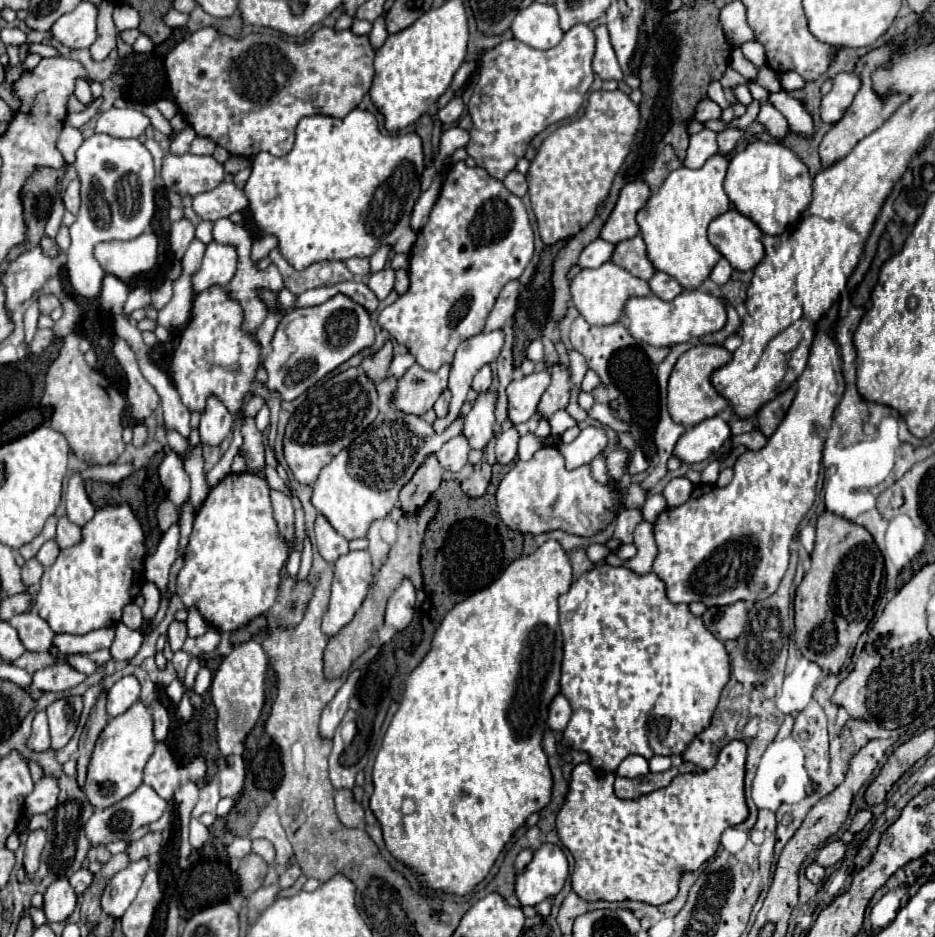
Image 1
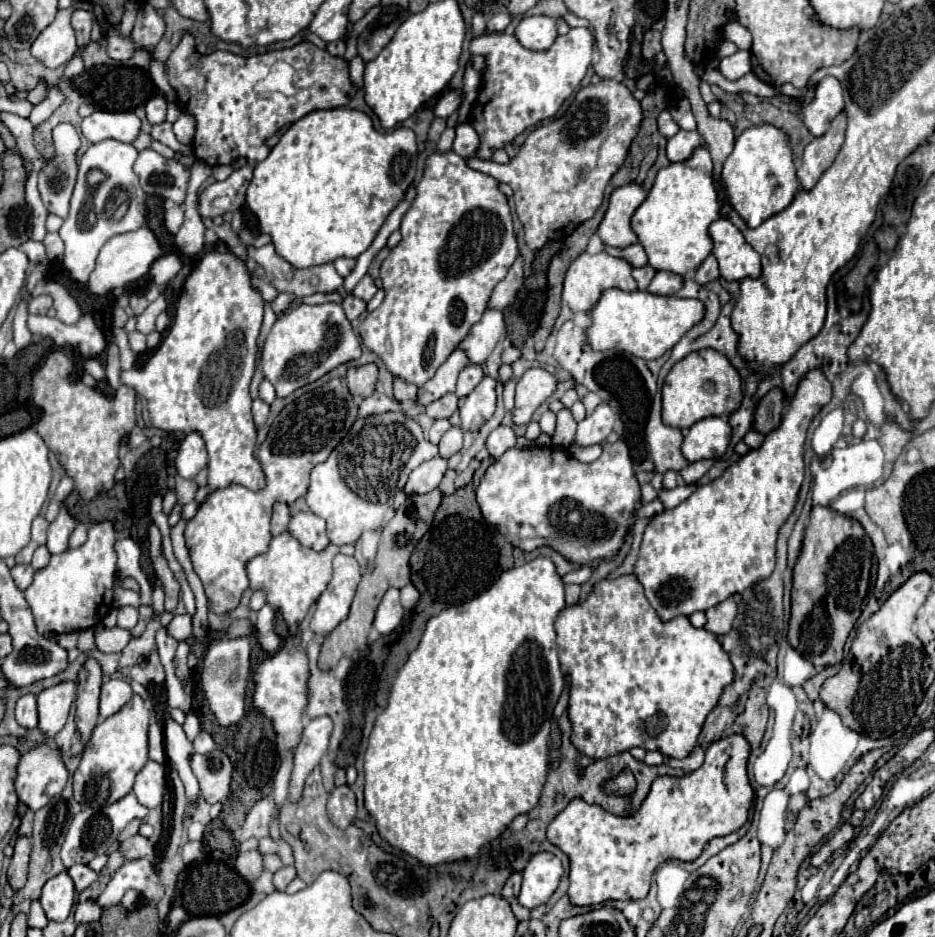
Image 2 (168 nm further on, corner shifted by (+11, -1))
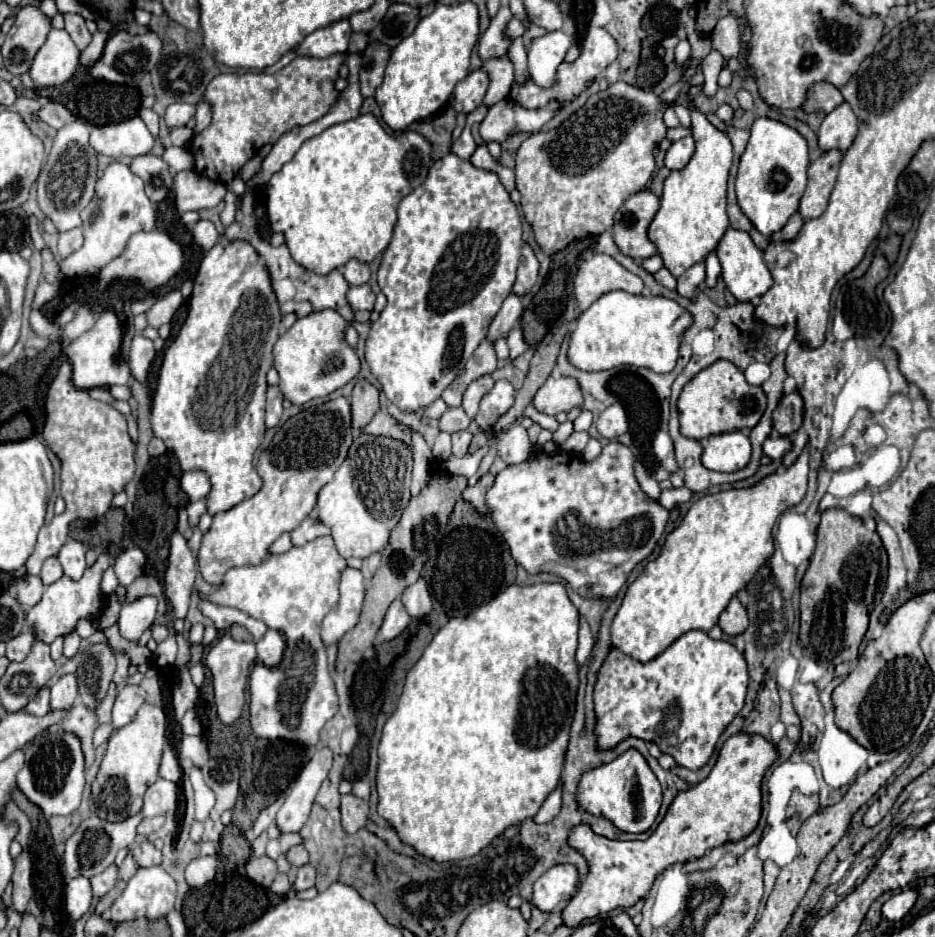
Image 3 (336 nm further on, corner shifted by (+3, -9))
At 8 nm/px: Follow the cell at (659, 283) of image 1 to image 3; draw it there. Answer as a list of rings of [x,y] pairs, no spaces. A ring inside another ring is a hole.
[[[704,261],[700,263],[694,263],[686,273],[682,273],[678,277],[678,287],[676,291],[682,295],[682,297],[692,297],[696,293],[696,289],[704,283],[706,279],[706,265]]]

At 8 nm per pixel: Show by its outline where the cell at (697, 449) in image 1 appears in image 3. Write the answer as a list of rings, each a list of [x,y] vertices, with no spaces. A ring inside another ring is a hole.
[[[730,431],[730,433],[712,435],[706,441],[702,463],[712,471],[732,473],[744,469],[750,463],[750,457],[752,457],[752,445],[748,433]]]

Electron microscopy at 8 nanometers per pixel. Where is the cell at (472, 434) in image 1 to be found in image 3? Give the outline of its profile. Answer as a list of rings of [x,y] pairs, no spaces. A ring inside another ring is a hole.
[[[502,379],[494,383],[494,389],[482,399],[480,413],[476,417],[476,423],[482,431],[488,431],[512,405],[514,405],[514,387],[510,381]]]

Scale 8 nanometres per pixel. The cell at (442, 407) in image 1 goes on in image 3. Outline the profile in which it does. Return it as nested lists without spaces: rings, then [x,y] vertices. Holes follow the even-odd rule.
[[[452,407],[440,417],[440,431],[446,433],[468,429],[468,425],[470,425],[470,417],[464,413],[462,407]]]

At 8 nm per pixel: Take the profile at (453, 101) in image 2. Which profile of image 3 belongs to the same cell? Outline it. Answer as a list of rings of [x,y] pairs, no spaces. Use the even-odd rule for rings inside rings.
[[[484,69],[472,71],[454,89],[454,109],[458,113],[472,113],[478,105],[482,105],[488,85],[490,85],[490,79]]]

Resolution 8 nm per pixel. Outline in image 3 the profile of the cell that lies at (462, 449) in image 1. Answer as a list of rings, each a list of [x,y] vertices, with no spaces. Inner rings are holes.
[[[456,431],[452,433],[452,455],[454,457],[464,457],[468,451],[468,445],[472,441],[470,431]]]

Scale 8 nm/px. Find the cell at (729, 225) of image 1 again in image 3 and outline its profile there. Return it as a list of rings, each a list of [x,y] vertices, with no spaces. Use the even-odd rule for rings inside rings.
[[[732,227],[726,229],[724,237],[716,245],[716,255],[718,255],[720,265],[722,265],[722,279],[724,279],[726,287],[730,289],[730,293],[738,301],[758,299],[772,287],[770,269],[766,267],[760,249],[756,249],[756,245],[752,243],[752,239],[748,237],[746,231],[738,231],[738,229],[732,229]]]

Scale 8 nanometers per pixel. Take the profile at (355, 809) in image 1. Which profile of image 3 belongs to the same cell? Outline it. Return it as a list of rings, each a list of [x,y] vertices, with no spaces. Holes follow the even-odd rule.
[[[342,795],[342,805],[340,805],[340,813],[342,813],[342,827],[346,833],[356,833],[358,829],[362,829],[368,821],[368,803],[350,795]]]

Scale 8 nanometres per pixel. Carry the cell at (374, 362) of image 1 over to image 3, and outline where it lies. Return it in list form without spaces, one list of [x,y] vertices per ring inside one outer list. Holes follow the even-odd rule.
[[[358,381],[350,397],[350,407],[352,407],[352,429],[364,429],[380,409],[378,389],[368,381]]]

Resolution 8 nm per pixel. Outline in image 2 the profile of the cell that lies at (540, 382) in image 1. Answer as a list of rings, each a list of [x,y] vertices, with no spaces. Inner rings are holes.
[[[528,369],[516,385],[516,403],[512,411],[512,421],[516,425],[526,425],[532,413],[540,407],[544,399],[556,389],[556,377],[546,369]]]

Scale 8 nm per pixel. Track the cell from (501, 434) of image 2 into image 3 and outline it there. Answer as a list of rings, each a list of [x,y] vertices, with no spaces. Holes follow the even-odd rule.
[[[514,423],[500,439],[498,439],[498,455],[508,463],[508,465],[516,465],[516,463],[524,463],[530,453],[532,453],[532,445],[528,441],[528,433],[520,423]]]

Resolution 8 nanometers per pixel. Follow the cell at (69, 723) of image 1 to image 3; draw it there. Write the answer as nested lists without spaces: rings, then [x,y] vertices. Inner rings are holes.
[[[68,673],[58,679],[56,685],[52,685],[52,699],[50,707],[52,709],[70,709],[78,697],[78,683],[76,675]]]

